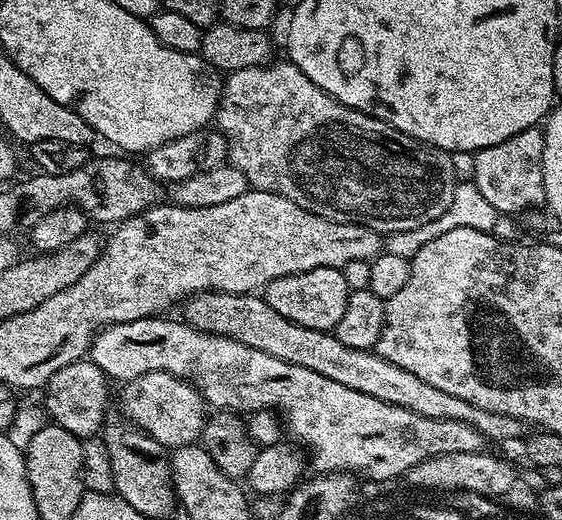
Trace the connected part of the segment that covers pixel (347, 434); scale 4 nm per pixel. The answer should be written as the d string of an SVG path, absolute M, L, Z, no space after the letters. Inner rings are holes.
M170 316L141 318L103 326L94 335L88 358L103 370L108 379L118 381L118 384L128 383L136 376L144 376L148 372L168 372L177 378L186 379L197 388L203 402L215 402L215 407L239 416L251 416L258 410L277 411L284 423L285 433L295 443L308 448L309 465L313 469L315 466L318 474L363 474L374 482L386 482L389 478L401 479L413 466L432 456L483 449L482 433L460 420L431 420L408 408L384 404L384 400L376 400L376 396L364 396L364 392L356 392L356 388L336 384L336 380L328 380L328 376L320 376L320 372L312 368L288 364L276 356L268 356L268 352L260 352L260 348L245 346L219 334L206 334L195 326L186 325L185 321L173 322L166 317Z

